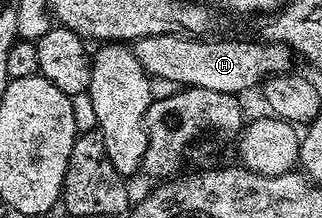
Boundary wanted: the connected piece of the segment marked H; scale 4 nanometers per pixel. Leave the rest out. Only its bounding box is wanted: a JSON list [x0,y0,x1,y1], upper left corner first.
[132,34,295,96]

